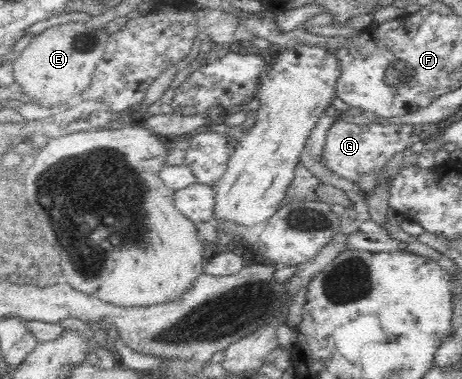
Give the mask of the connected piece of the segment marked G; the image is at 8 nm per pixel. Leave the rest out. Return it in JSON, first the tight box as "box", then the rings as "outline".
{"box":[321,119,441,183],"outline":[[[338,119],[327,131],[321,156],[326,167],[334,174],[355,183],[367,174],[380,171],[396,152],[409,150],[412,144],[421,142],[424,138],[438,139],[441,129],[438,122],[417,125],[395,125],[389,122],[358,125]]]}

